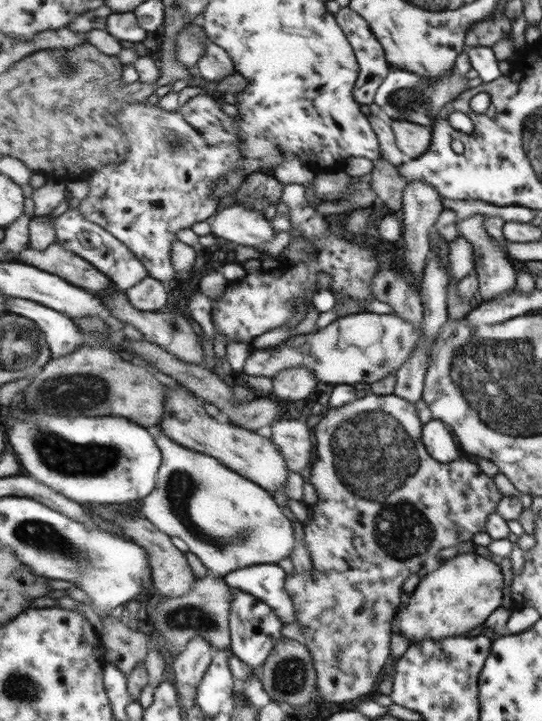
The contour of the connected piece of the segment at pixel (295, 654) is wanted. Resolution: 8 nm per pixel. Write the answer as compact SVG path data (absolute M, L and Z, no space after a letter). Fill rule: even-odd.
M282 638L270 651L268 658L260 668L260 681L263 689L272 701L286 702L286 704L306 704L312 698L314 682L316 680L315 666L312 666L309 647L296 639Z

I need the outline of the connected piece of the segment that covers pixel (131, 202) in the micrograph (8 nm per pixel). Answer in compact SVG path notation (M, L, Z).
M208 94L195 96L174 112L150 103L125 104L117 113L122 130L129 142L128 160L124 164L102 167L87 180L91 189L88 198L81 200L81 210L86 216L104 226L122 239L148 268L149 277L170 280L175 277L172 248L176 233L191 228L215 212L221 198L213 196L213 184L227 172L235 171L244 162L241 152L241 127L238 119L228 115Z

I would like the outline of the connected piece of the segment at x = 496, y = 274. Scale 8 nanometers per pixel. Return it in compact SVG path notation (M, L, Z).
M475 214L466 220L458 221L458 229L460 236L468 239L474 246L474 271L479 280L480 296L486 301L514 290L517 280L516 270L504 256L500 242L492 239L482 227L484 220L484 214Z

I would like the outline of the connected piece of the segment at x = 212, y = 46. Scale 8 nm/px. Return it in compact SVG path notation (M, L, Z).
M206 39L203 43L205 44L204 52L197 62L198 70L203 78L217 83L229 74L236 73L233 59L221 46L210 39Z

